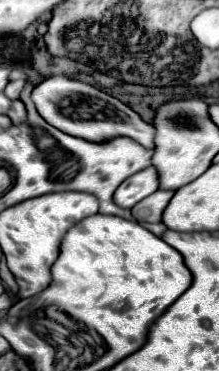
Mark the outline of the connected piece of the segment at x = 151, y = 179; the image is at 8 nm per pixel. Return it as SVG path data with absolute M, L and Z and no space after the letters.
M145 168L141 172L129 176L127 180L123 180L119 184L119 188L115 190L113 200L121 208L133 208L137 202L141 202L143 198L153 194L157 188L159 188L157 172L153 168Z

